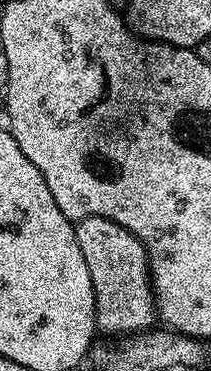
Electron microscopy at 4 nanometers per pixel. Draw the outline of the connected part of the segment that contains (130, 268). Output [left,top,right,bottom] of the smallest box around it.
[75,216,155,336]

